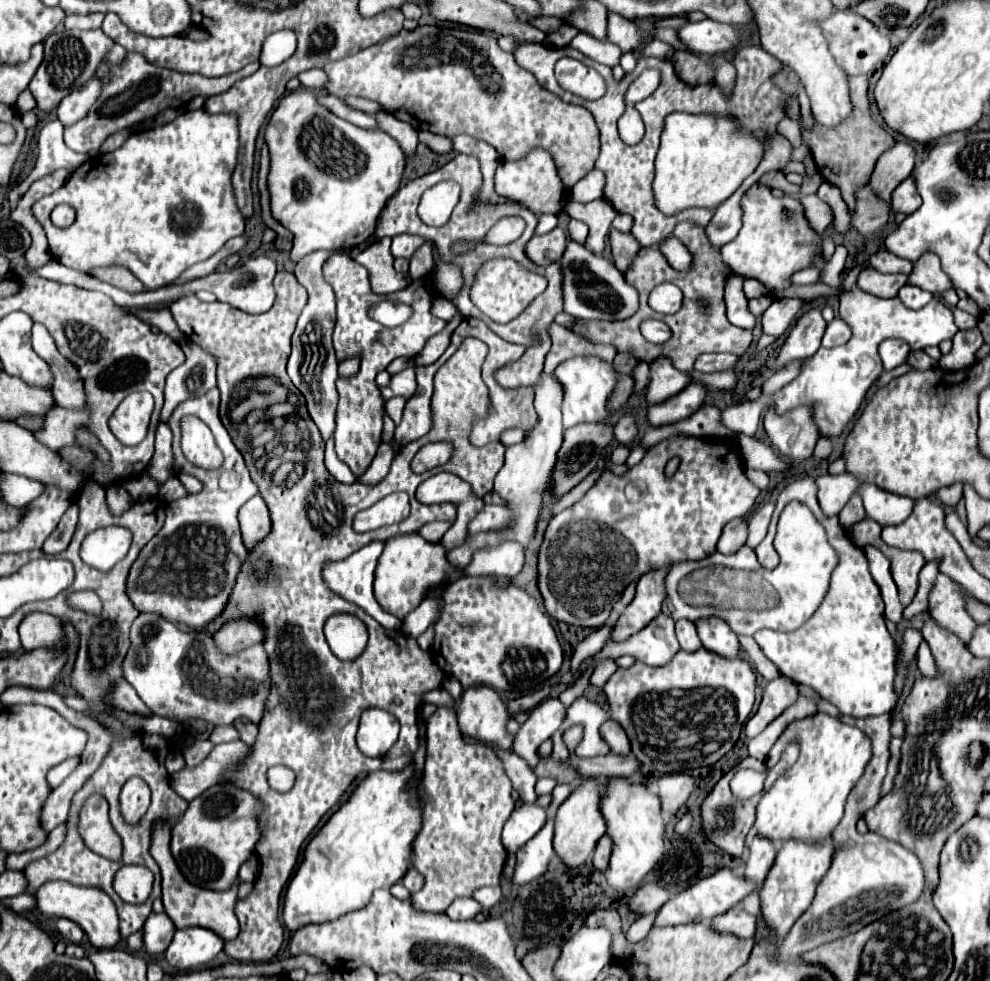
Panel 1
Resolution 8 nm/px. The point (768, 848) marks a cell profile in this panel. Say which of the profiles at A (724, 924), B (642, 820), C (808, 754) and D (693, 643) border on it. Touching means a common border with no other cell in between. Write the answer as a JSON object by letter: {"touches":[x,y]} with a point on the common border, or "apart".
{"A":"apart","B":"apart","C":{"touches":[767,836]},"D":"apart"}

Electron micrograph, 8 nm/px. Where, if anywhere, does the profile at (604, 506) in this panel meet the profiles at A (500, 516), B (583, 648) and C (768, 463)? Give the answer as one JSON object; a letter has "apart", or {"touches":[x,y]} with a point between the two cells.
{"A":"apart","B":{"touches":[603,624]},"C":{"touches":[739,453]}}

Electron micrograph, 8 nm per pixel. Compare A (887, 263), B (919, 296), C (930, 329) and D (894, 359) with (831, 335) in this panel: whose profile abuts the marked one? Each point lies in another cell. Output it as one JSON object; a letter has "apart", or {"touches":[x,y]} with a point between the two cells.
{"A":"apart","B":"apart","C":{"touches":[847,340]},"D":"apart"}

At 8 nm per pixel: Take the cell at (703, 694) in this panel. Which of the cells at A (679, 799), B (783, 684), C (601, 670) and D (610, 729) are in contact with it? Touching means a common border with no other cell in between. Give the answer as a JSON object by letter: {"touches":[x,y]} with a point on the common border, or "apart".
{"A":{"touches":[672,772]},"B":{"touches":[744,723]},"C":{"touches":[609,677]},"D":{"touches":[623,731]}}

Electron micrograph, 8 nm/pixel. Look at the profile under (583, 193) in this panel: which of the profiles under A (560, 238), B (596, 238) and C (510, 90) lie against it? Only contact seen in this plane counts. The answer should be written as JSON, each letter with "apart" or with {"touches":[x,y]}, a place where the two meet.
{"A":"apart","B":{"touches":[583,202]},"C":{"touches":[577,181]}}

